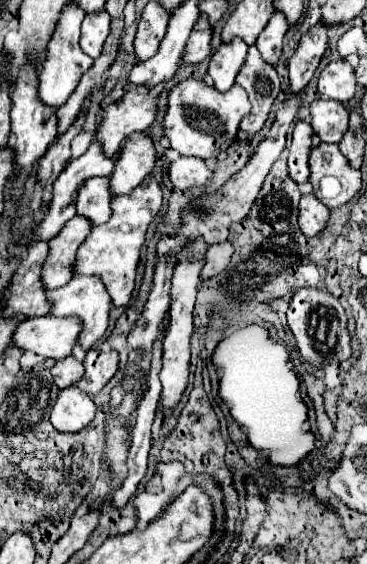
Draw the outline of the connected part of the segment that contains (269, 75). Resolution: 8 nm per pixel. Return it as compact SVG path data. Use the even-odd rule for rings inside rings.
M255 44L249 46L245 66L241 68L241 74L237 74L237 84L245 88L251 102L251 112L241 120L239 128L239 136L243 138L261 130L261 126L267 122L271 104L279 94L279 76L275 66L269 66L269 62L261 58Z

